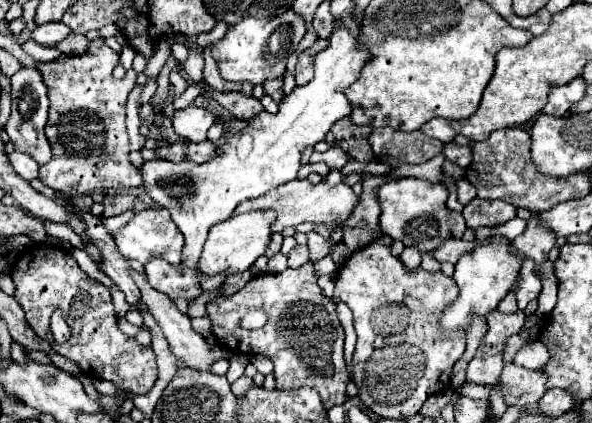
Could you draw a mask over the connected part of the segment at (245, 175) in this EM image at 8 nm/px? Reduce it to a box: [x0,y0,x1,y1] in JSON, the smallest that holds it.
[139,19,369,267]

